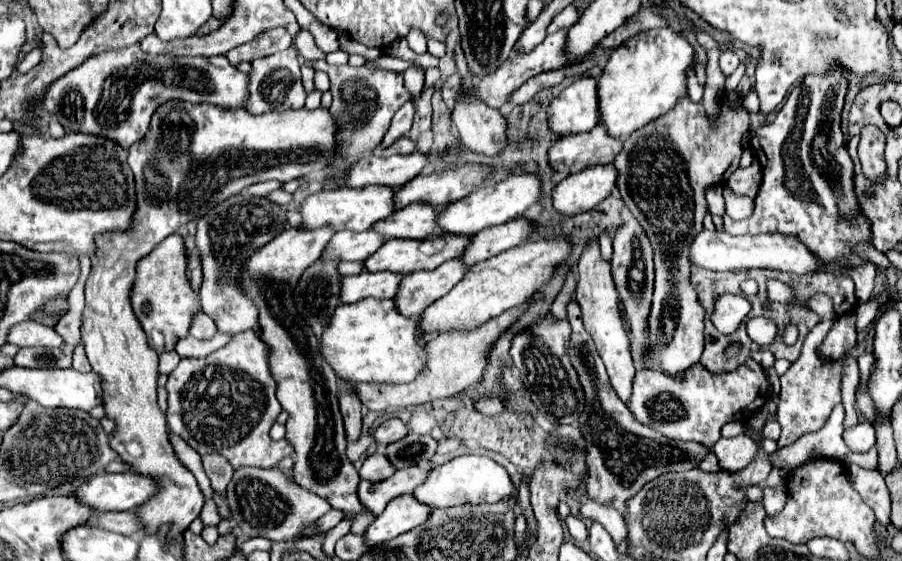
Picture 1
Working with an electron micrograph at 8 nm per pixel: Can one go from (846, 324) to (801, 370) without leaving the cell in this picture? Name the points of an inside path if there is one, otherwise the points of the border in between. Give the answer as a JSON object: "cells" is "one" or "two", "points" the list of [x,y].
{"cells":"two","points":[[836,318],[832,328],[818,347],[818,353],[823,359],[838,360],[843,358]]}

